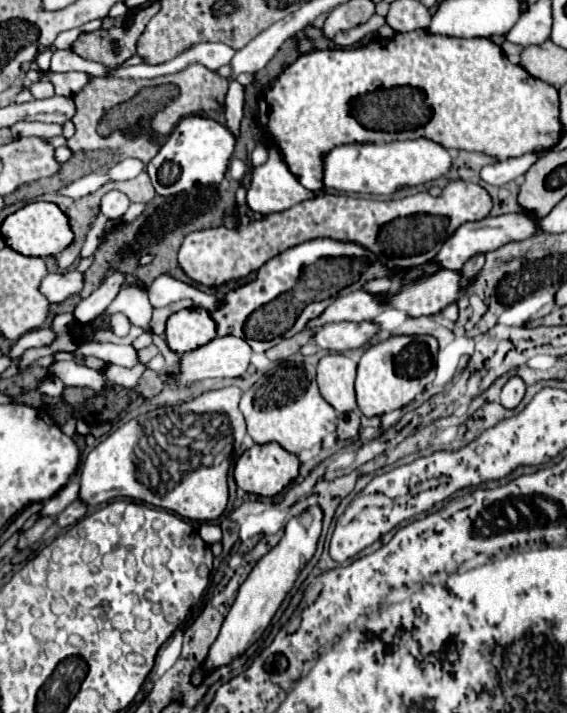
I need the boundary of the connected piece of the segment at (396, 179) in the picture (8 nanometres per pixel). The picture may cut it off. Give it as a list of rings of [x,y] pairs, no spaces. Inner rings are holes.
[[[413,139],[373,145],[339,145],[325,155],[323,185],[337,191],[391,195],[403,187],[415,187],[443,177],[451,169],[451,153],[435,141]]]

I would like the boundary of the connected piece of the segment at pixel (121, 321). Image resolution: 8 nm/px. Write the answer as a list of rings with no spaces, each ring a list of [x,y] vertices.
[[[123,313],[111,315],[109,325],[111,325],[111,331],[113,331],[115,335],[119,335],[119,337],[125,337],[125,335],[129,333],[129,329],[131,329],[131,321],[129,321]]]

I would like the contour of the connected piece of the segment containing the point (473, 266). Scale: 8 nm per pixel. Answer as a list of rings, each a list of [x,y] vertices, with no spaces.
[[[475,255],[473,259],[469,259],[469,261],[461,267],[461,271],[463,271],[463,275],[467,275],[467,279],[475,279],[475,275],[481,271],[483,263],[485,263],[485,255]]]

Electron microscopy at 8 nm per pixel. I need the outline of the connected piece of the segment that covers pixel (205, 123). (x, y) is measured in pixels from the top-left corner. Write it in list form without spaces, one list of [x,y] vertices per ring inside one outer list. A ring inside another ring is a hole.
[[[189,115],[179,121],[175,131],[159,149],[159,153],[149,161],[147,173],[159,195],[177,195],[181,191],[191,191],[195,185],[221,183],[229,167],[233,147],[235,147],[235,137],[225,125],[213,119]]]

